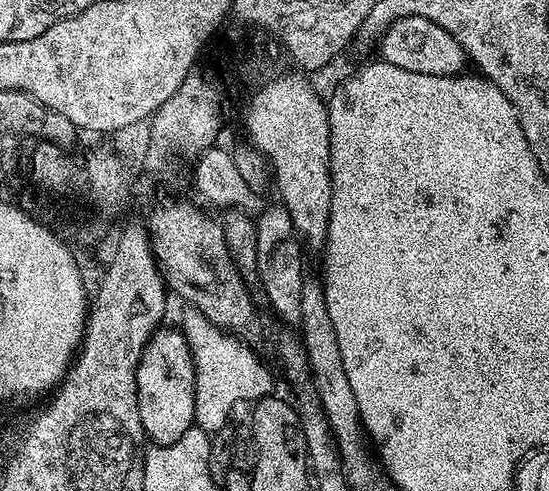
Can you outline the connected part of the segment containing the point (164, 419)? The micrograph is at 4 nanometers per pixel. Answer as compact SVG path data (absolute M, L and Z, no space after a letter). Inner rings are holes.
M165 327L155 331L146 342L136 373L136 401L142 433L151 444L159 447L180 441L196 423L196 373L192 353L181 330Z

